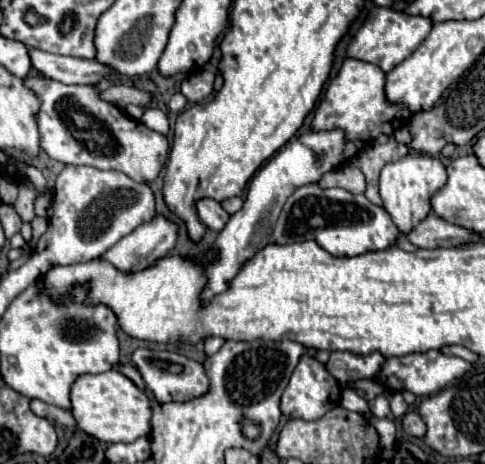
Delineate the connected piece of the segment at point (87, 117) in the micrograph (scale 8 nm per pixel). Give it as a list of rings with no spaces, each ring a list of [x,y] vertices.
[[[46,77],[26,79],[42,99],[38,129],[42,131],[42,149],[50,159],[72,165],[90,165],[96,169],[114,169],[126,173],[138,183],[152,183],[166,159],[168,141],[164,135],[150,131],[144,123],[130,119],[116,105],[104,101],[92,85],[66,85]]]

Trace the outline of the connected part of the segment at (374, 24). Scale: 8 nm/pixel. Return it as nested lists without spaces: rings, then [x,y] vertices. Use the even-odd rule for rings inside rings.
[[[376,7],[368,13],[364,23],[356,31],[356,35],[352,37],[352,41],[346,49],[346,57],[378,65],[384,73],[388,73],[400,61],[404,61],[406,57],[412,55],[412,51],[426,39],[430,29],[432,29],[432,21],[426,17],[412,17],[412,15],[404,15],[400,11]]]

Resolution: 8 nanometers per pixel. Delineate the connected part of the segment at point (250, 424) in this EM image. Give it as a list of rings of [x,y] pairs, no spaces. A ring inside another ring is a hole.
[[[242,417],[242,419],[240,419],[240,429],[242,429],[242,435],[244,435],[246,439],[250,439],[250,441],[256,441],[256,439],[260,437],[260,425],[254,423],[254,421],[248,419],[248,417]]]

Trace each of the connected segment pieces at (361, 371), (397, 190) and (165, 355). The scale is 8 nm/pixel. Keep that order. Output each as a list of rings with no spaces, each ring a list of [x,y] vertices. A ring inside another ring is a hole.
[[[332,351],[330,359],[326,363],[326,369],[340,381],[342,385],[346,381],[356,379],[374,379],[384,363],[384,357],[376,351],[370,355],[356,355],[350,351]]]
[[[406,155],[398,161],[386,163],[380,171],[380,197],[384,201],[384,209],[390,213],[390,217],[394,219],[394,223],[398,225],[398,229],[410,231],[410,227],[414,227],[414,223],[418,223],[420,219],[424,219],[430,213],[430,195],[434,191],[438,191],[442,185],[446,183],[446,169],[440,163],[438,157],[432,155]]]
[[[136,349],[132,355],[132,363],[142,373],[148,389],[154,393],[158,403],[186,403],[196,397],[202,397],[210,391],[210,381],[204,367],[180,353],[172,351],[152,351],[152,349]]]

